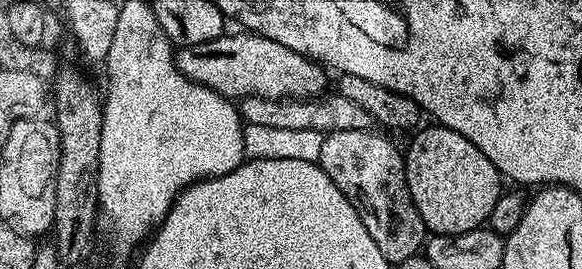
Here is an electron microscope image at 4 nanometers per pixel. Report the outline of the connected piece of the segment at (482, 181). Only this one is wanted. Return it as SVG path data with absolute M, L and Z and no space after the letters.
M433 127L415 131L409 137L410 145L404 148L408 190L431 233L459 236L489 221L492 206L496 206L504 191L504 180L494 163L475 144L468 142L464 134L456 134L451 128Z

